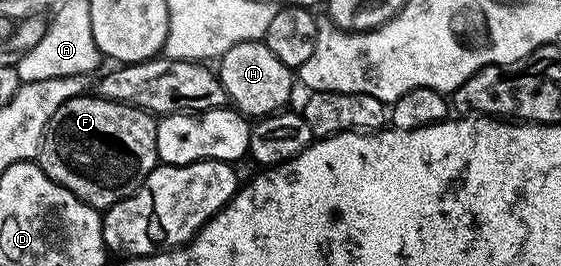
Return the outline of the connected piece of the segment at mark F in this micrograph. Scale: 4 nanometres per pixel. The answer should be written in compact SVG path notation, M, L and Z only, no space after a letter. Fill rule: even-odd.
M81 95L70 99L62 103L58 111L54 111L44 132L44 138L40 140L40 170L50 179L54 179L54 183L66 187L66 191L70 191L90 207L101 211L109 209L114 203L138 191L150 171L156 168L156 122L157 118L153 114L133 105L114 103L110 99L95 95Z

